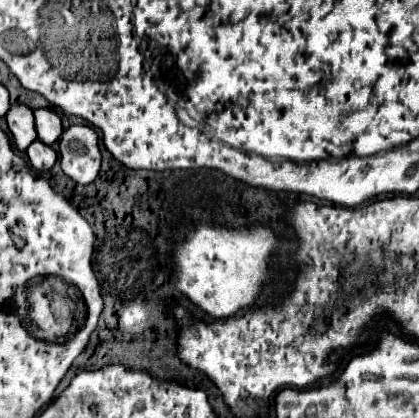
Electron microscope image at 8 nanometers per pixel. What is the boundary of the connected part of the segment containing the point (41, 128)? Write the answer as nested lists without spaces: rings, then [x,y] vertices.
[[[36,109],[34,117],[36,117],[38,139],[46,145],[54,145],[64,131],[62,129],[62,119],[52,109]]]

